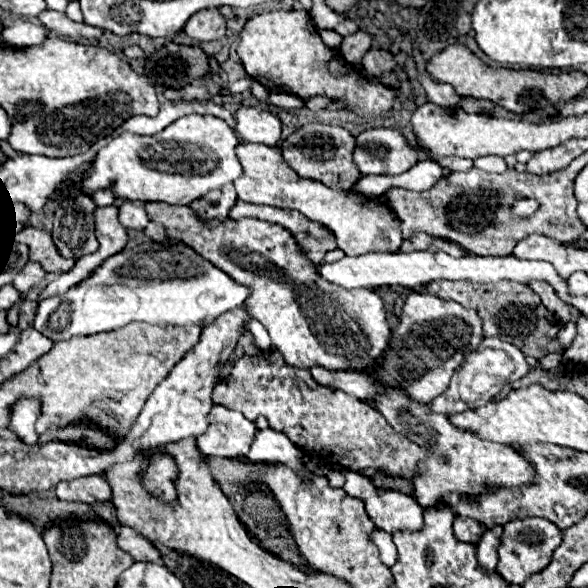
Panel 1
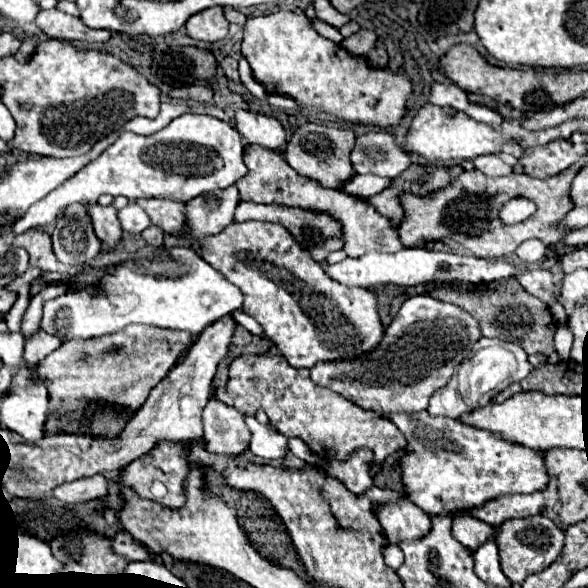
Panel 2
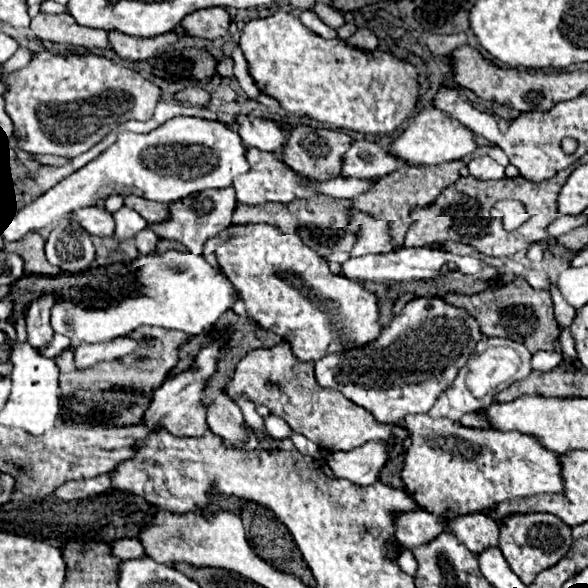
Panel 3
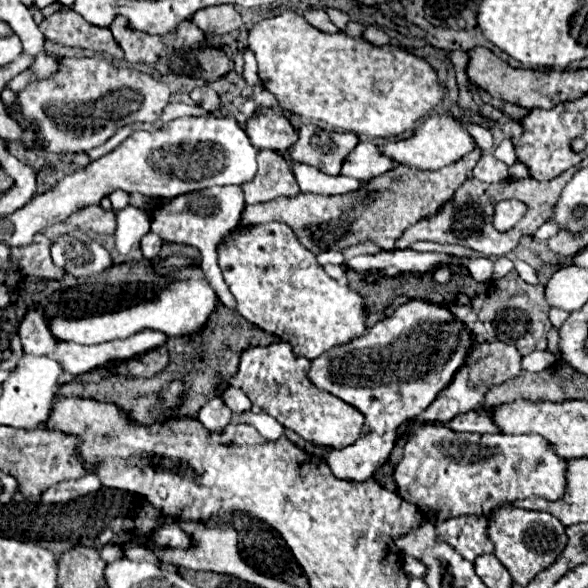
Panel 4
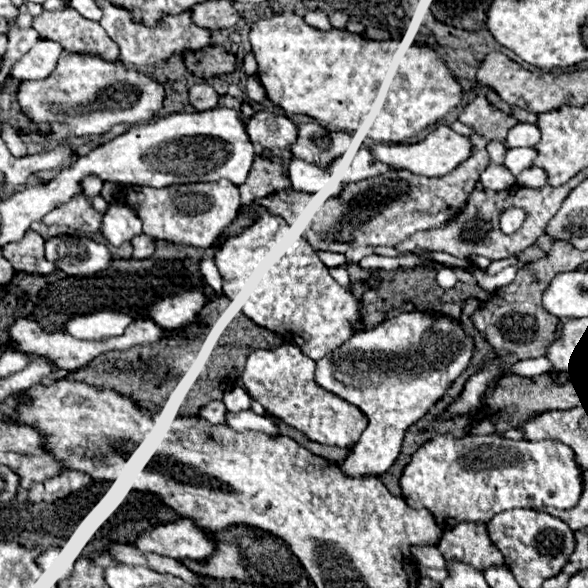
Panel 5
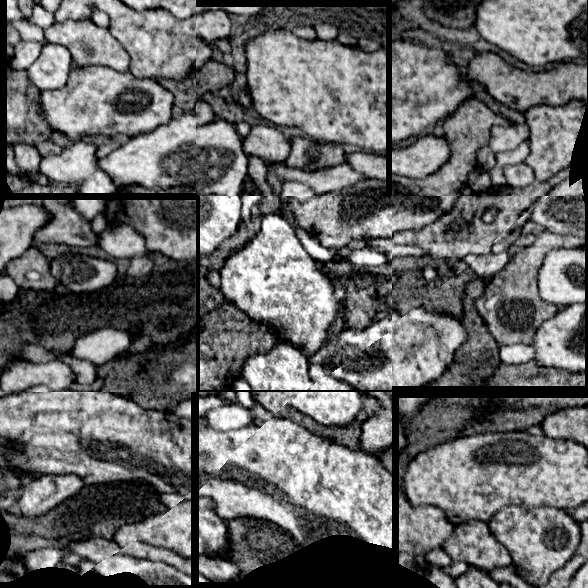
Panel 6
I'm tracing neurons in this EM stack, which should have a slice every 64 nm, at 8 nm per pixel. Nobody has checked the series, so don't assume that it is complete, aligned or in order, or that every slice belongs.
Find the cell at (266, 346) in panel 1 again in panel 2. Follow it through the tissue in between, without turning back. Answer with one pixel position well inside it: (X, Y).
(253, 327)

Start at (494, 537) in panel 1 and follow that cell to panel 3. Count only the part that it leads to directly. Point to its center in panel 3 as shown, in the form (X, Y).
(494, 566)

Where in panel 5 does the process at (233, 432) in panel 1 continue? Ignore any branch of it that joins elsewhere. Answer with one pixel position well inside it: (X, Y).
(216, 412)

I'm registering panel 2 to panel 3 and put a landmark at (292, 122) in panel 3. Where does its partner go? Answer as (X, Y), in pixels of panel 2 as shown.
(298, 121)

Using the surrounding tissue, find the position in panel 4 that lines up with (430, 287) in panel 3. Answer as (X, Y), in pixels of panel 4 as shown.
(424, 288)

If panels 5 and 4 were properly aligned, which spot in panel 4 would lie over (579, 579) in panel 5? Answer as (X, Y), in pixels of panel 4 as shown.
(571, 574)

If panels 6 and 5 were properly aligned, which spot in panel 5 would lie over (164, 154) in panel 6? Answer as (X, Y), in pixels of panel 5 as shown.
(157, 148)

